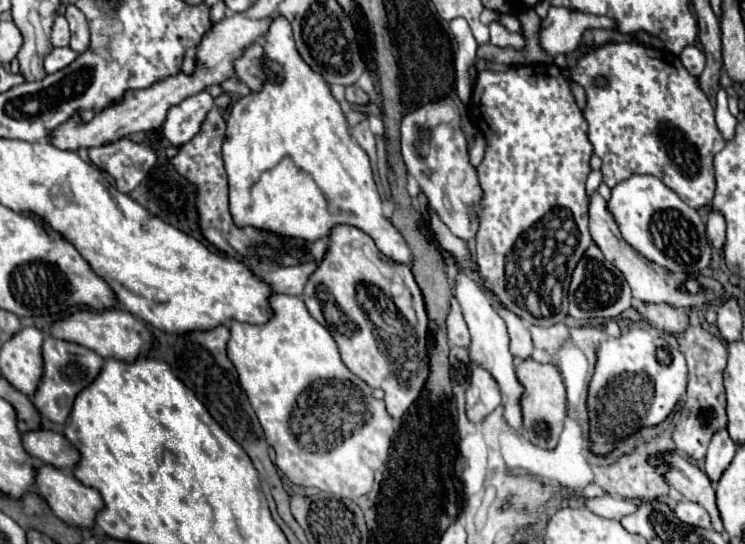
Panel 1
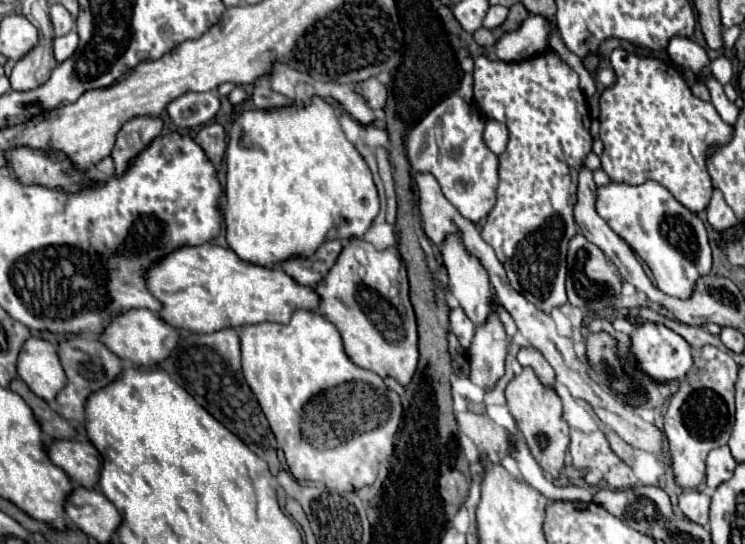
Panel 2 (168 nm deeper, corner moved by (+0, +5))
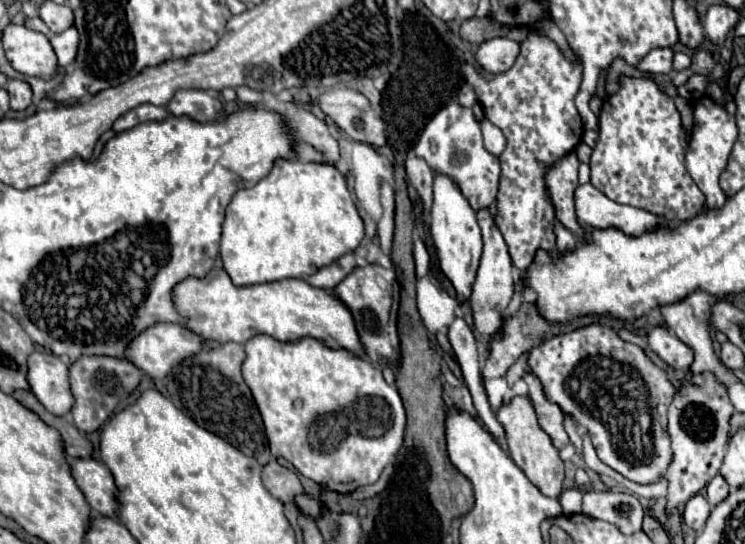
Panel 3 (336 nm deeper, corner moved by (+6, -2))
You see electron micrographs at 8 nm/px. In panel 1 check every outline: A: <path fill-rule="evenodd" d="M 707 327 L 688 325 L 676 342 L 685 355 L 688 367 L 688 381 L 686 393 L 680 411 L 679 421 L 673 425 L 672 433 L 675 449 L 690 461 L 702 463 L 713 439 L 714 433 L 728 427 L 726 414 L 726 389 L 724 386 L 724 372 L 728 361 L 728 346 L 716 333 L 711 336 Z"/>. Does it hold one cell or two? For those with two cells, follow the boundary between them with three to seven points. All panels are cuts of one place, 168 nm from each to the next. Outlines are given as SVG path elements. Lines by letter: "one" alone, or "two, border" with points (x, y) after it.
A: one

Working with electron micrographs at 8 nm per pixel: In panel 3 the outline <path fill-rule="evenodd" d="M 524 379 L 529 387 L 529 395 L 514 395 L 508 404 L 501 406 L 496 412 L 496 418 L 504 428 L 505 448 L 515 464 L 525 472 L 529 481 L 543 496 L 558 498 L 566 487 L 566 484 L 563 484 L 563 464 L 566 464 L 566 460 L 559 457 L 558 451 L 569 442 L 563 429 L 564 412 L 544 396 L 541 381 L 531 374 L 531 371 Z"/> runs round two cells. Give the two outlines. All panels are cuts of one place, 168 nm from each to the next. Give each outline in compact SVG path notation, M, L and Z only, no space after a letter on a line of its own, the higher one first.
M529 371L525 377L525 382L528 385L529 395L539 426L544 432L549 434L552 445L555 449L562 449L569 442L565 429L563 429L564 412L559 409L559 406L554 402L550 402L543 394L541 381L537 376Z
M514 395L508 404L501 406L496 412L496 418L504 428L505 448L515 464L525 472L529 481L543 496L558 498L566 487L566 484L563 484L563 464L566 464L566 460L559 457L559 451L552 445L549 434L539 426L528 396Z

